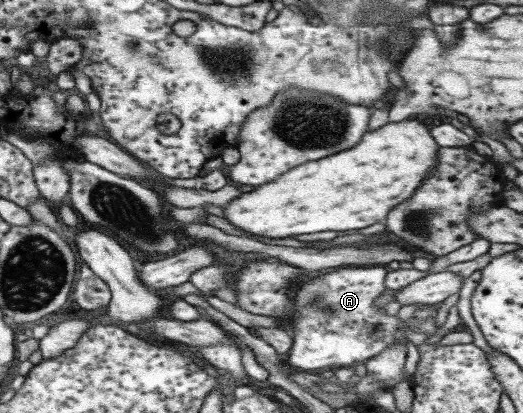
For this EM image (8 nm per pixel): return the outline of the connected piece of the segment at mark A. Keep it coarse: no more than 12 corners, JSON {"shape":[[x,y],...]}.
{"shape":[[386,266],[300,281],[289,367],[355,367],[395,345]]}

